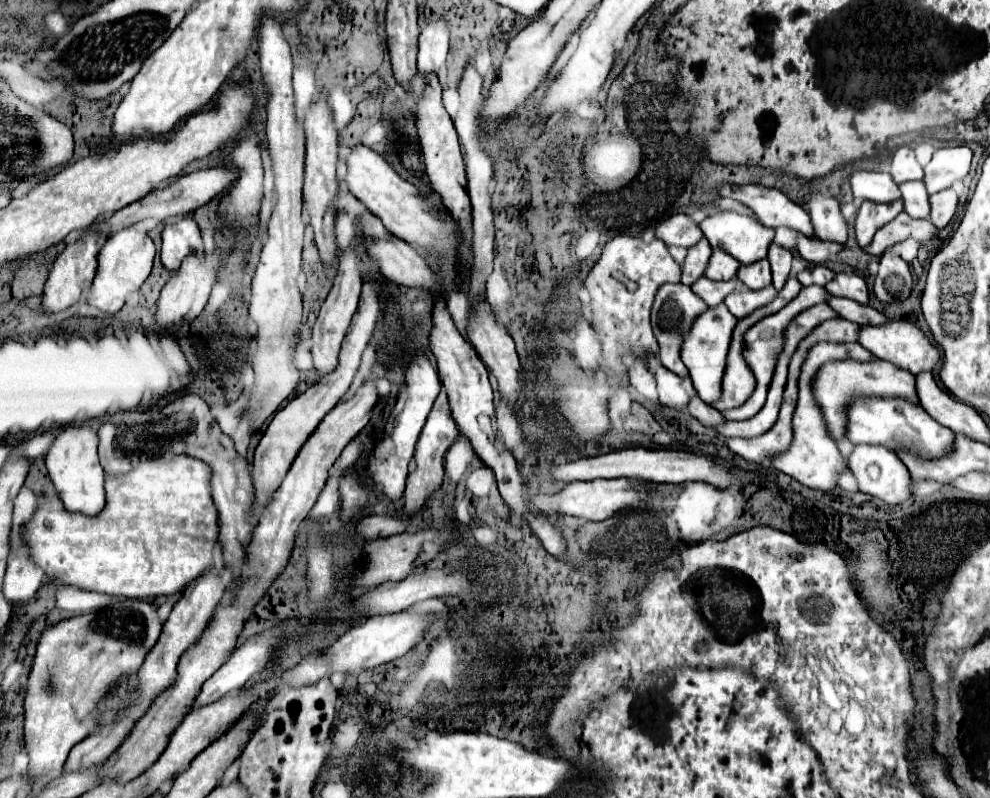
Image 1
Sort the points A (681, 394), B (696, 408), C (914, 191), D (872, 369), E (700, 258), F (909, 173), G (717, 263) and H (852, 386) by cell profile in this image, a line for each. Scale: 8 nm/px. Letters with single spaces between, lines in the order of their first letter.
A
B
C
D H
E
F
G

